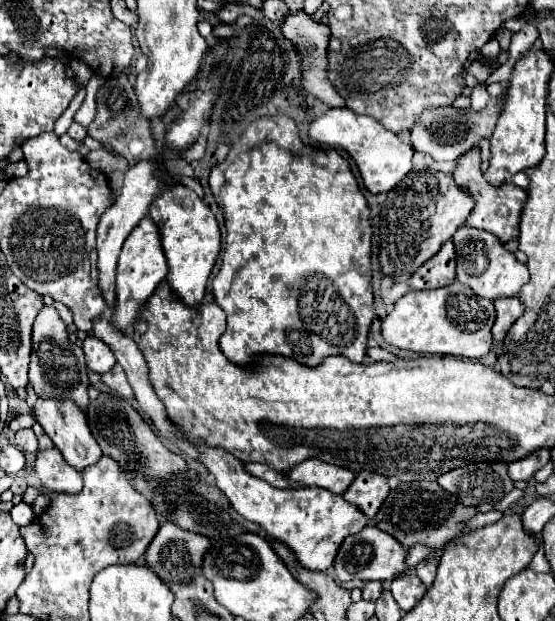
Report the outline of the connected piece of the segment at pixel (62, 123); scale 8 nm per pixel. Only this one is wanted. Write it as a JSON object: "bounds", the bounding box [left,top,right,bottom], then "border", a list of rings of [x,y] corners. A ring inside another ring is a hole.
{"bounds":[54,87,86,137],"border":[[[80,87],[71,101],[68,108],[65,110],[63,115],[59,117],[59,119],[55,123],[54,133],[60,137],[61,135],[65,134],[70,127],[71,123],[73,122],[74,115],[76,114],[77,110],[81,106],[86,95],[85,87]]]}

